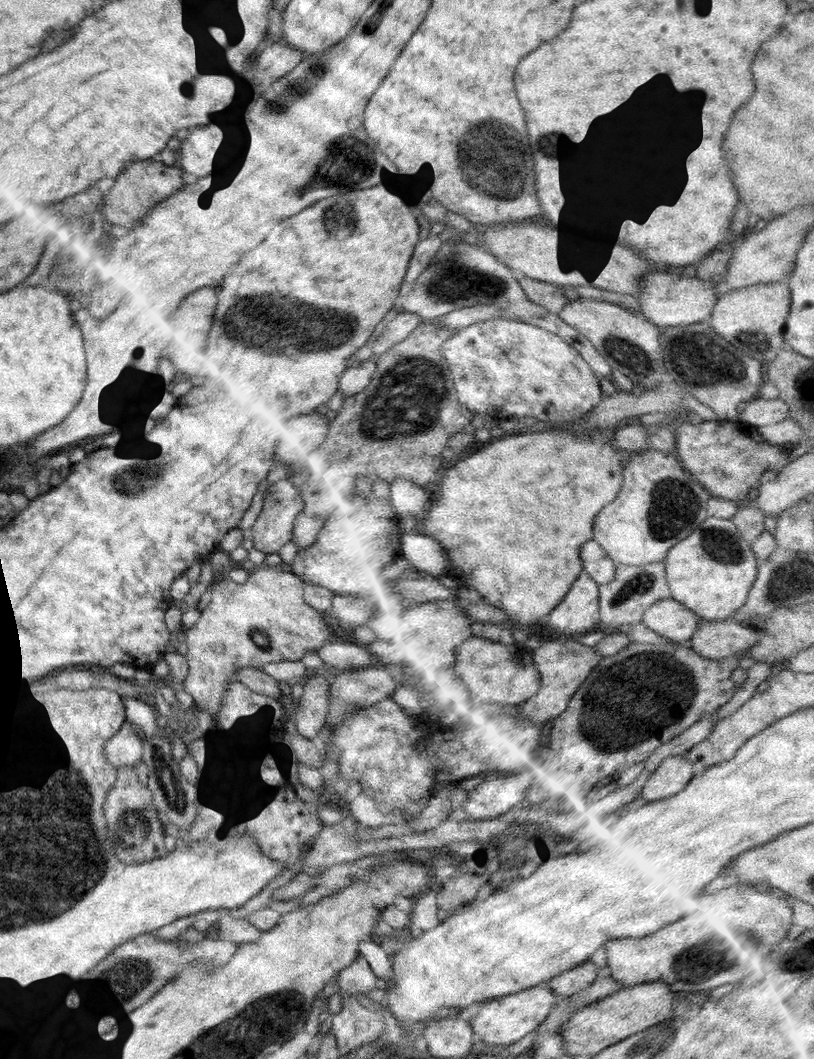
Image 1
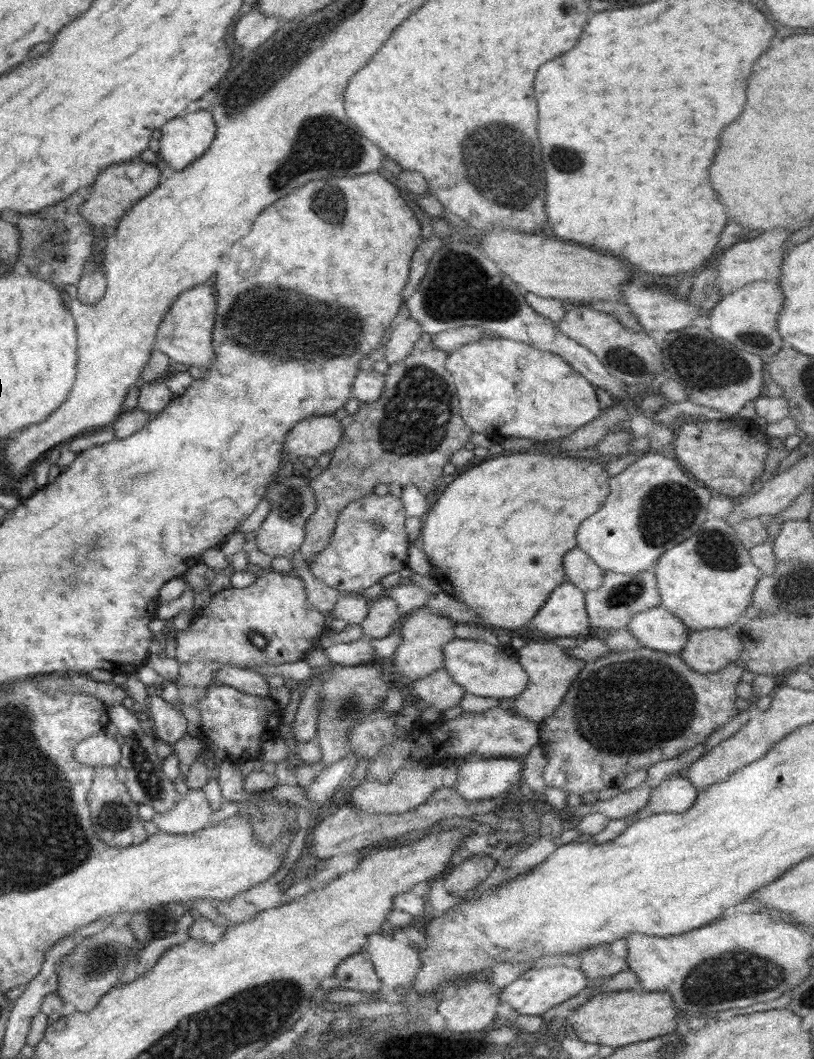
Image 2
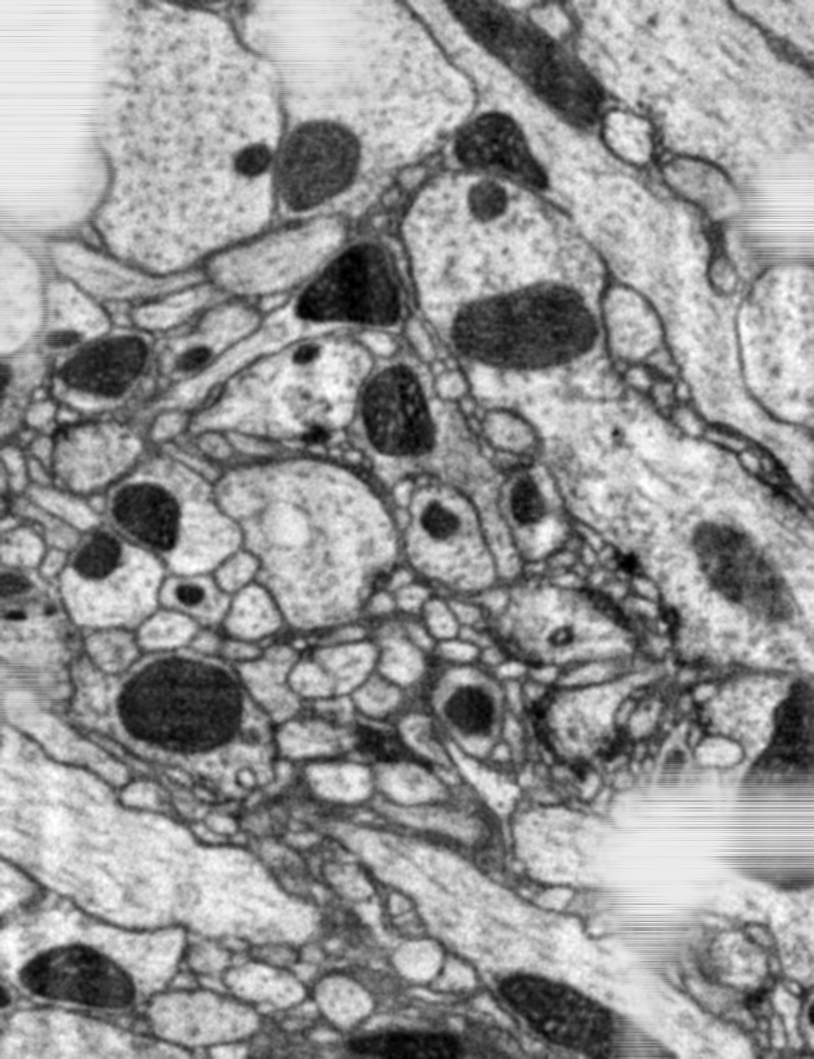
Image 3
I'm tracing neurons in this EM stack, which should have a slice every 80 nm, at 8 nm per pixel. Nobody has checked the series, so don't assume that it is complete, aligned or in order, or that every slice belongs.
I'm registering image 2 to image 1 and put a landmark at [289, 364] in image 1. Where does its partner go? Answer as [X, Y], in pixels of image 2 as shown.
[309, 365]

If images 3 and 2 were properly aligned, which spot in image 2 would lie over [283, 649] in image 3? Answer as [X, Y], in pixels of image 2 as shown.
[530, 649]

